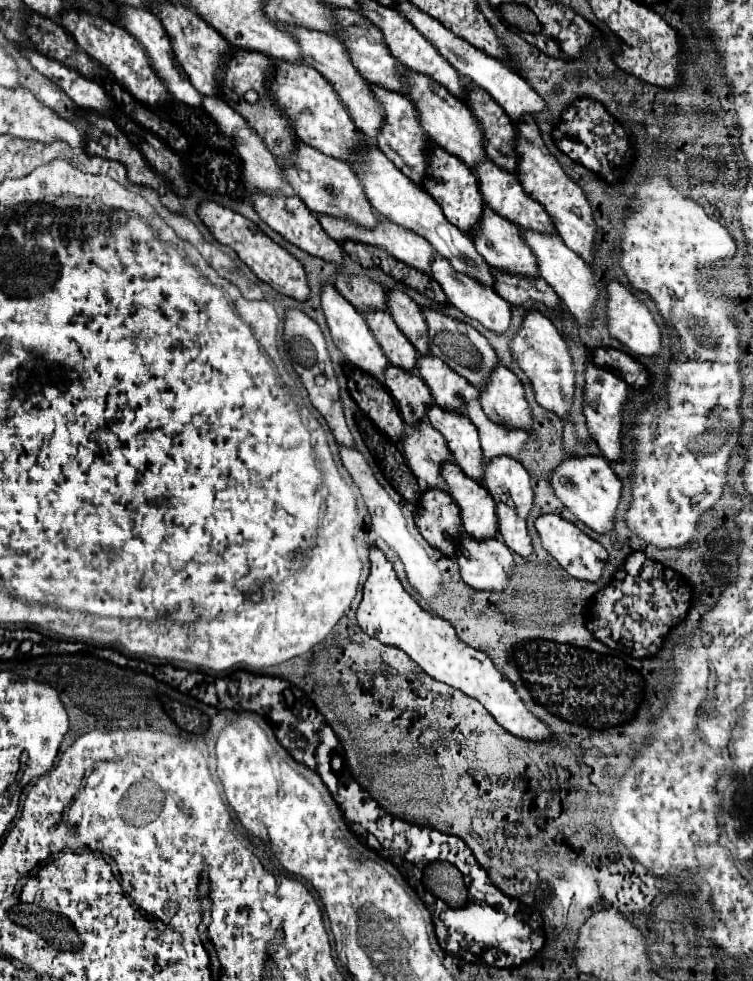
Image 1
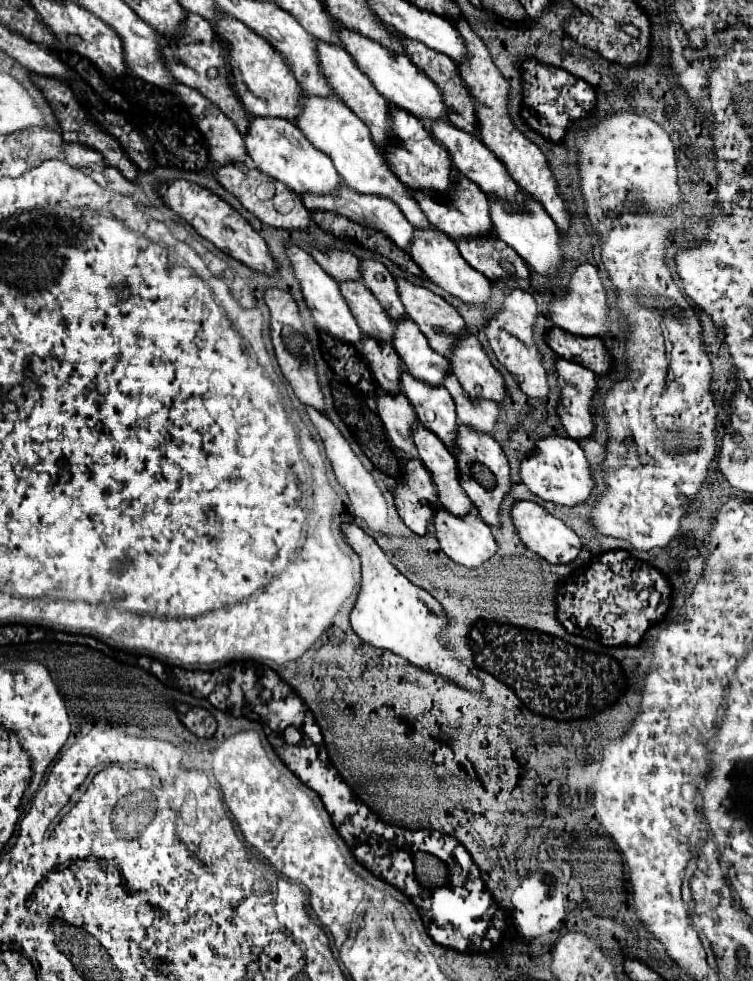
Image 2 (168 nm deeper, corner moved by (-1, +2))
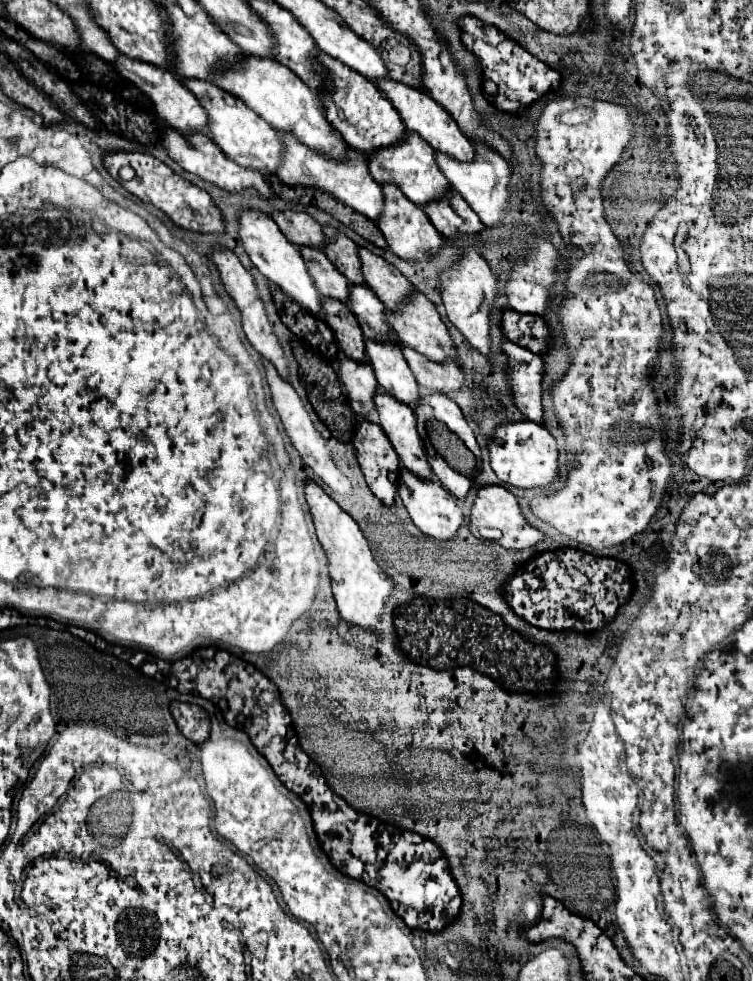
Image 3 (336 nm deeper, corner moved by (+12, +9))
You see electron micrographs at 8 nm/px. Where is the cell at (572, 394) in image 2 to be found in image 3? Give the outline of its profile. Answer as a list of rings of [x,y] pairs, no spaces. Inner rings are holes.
[[[503,341],[501,351],[509,359],[507,361],[507,381],[513,393],[513,405],[529,421],[541,423],[543,419],[543,407],[541,407],[543,361],[541,357],[511,341]]]

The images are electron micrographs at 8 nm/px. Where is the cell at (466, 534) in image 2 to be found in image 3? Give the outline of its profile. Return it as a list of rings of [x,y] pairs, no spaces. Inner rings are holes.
[[[399,467],[399,481],[397,481],[397,495],[401,497],[405,509],[413,523],[429,537],[435,539],[451,539],[461,525],[461,509],[455,509],[455,501],[447,489],[443,489],[437,481],[413,477],[409,469]]]

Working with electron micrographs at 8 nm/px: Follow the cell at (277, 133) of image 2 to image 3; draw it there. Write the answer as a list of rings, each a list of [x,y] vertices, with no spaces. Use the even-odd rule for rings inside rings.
[[[185,79],[183,85],[199,99],[203,109],[207,111],[209,135],[231,161],[261,173],[275,173],[277,165],[281,163],[281,141],[279,133],[267,121],[263,121],[255,111],[251,111],[243,101],[239,101],[231,93],[225,93],[209,81]]]

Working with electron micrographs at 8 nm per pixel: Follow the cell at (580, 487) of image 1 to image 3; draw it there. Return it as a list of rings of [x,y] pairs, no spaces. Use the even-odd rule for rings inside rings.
[[[533,421],[501,423],[487,443],[491,469],[495,475],[513,487],[541,487],[557,479],[557,443],[543,425]]]

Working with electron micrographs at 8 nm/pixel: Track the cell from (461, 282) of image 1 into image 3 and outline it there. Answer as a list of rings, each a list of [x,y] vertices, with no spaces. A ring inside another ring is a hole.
[[[381,183],[381,191],[383,191],[383,211],[375,223],[383,233],[389,249],[401,259],[425,259],[427,253],[437,253],[443,241],[439,237],[439,231],[429,221],[429,217],[425,217],[423,209],[419,205],[413,205],[393,183]]]

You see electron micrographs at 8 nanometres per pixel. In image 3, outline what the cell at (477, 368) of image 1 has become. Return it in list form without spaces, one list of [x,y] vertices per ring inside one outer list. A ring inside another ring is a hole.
[[[359,247],[357,253],[361,259],[361,273],[365,277],[365,285],[373,289],[373,293],[387,309],[401,307],[405,303],[405,297],[411,293],[413,285],[399,273],[395,265],[387,263],[373,251]]]

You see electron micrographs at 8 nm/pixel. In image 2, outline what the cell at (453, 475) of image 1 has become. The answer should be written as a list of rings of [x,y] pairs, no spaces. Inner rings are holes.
[[[418,424],[414,430],[414,442],[418,446],[422,464],[434,476],[440,504],[454,516],[474,514],[476,506],[460,486],[460,472],[454,454],[432,432],[426,432],[422,424]]]

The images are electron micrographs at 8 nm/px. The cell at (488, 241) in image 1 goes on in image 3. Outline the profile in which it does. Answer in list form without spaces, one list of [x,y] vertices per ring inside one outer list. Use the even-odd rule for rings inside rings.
[[[415,131],[405,133],[405,139],[399,141],[397,145],[389,145],[389,147],[381,147],[375,153],[371,153],[367,157],[367,165],[369,165],[369,173],[373,175],[373,179],[379,181],[389,181],[395,183],[409,201],[413,201],[415,205],[425,205],[429,201],[435,201],[437,197],[445,195],[445,189],[449,189],[449,181],[445,181],[443,173],[437,169],[435,165],[435,151],[429,143],[425,143]]]

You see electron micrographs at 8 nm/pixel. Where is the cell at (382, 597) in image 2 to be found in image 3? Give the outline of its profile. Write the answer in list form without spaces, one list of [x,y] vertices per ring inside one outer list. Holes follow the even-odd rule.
[[[315,481],[305,483],[305,499],[313,517],[315,535],[329,559],[329,577],[339,615],[349,623],[375,627],[389,593],[393,593],[393,581],[389,581],[389,577],[375,563],[359,525]]]

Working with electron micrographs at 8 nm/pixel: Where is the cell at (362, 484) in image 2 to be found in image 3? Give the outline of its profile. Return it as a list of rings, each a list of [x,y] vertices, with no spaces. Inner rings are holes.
[[[263,359],[263,365],[265,365],[265,371],[267,371],[267,385],[271,389],[273,407],[277,411],[279,419],[281,419],[281,425],[283,425],[283,429],[285,429],[291,445],[299,451],[299,455],[305,461],[305,465],[309,465],[333,491],[337,491],[341,495],[351,495],[351,483],[349,483],[349,479],[333,465],[333,461],[329,457],[329,449],[325,445],[325,439],[315,431],[315,427],[313,427],[313,423],[311,423],[311,419],[309,419],[309,415],[307,415],[301,399],[297,397],[295,389],[277,373],[277,369],[273,367],[273,363],[269,363],[267,359]]]

